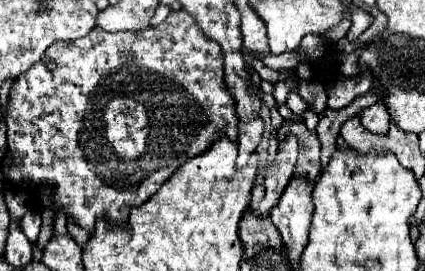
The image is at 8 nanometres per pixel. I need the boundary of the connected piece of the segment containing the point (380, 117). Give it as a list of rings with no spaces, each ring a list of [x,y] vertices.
[[[373,104],[369,108],[365,108],[361,114],[359,114],[359,120],[361,124],[369,130],[369,132],[375,132],[375,134],[387,134],[389,130],[389,114],[387,110],[383,108],[383,104]]]

